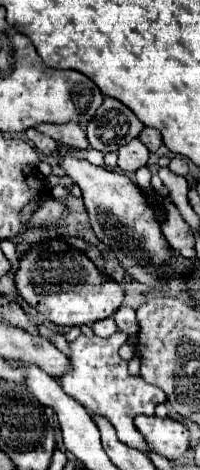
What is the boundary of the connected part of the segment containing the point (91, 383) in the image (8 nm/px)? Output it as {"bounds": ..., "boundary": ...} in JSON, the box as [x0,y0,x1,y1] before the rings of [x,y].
{"bounds":[60,332,166,452],"boundary":[[[114,332],[110,338],[96,338],[96,336],[78,336],[70,344],[70,362],[72,368],[66,372],[60,380],[60,386],[68,396],[72,396],[76,402],[80,402],[90,414],[98,414],[106,418],[114,430],[120,442],[126,446],[140,450],[140,452],[150,452],[144,436],[136,430],[134,418],[138,414],[152,414],[154,406],[160,402],[166,402],[166,394],[160,388],[154,388],[146,384],[140,376],[130,376],[128,374],[128,362],[118,356],[120,346],[126,344],[128,338],[122,332]]]}

